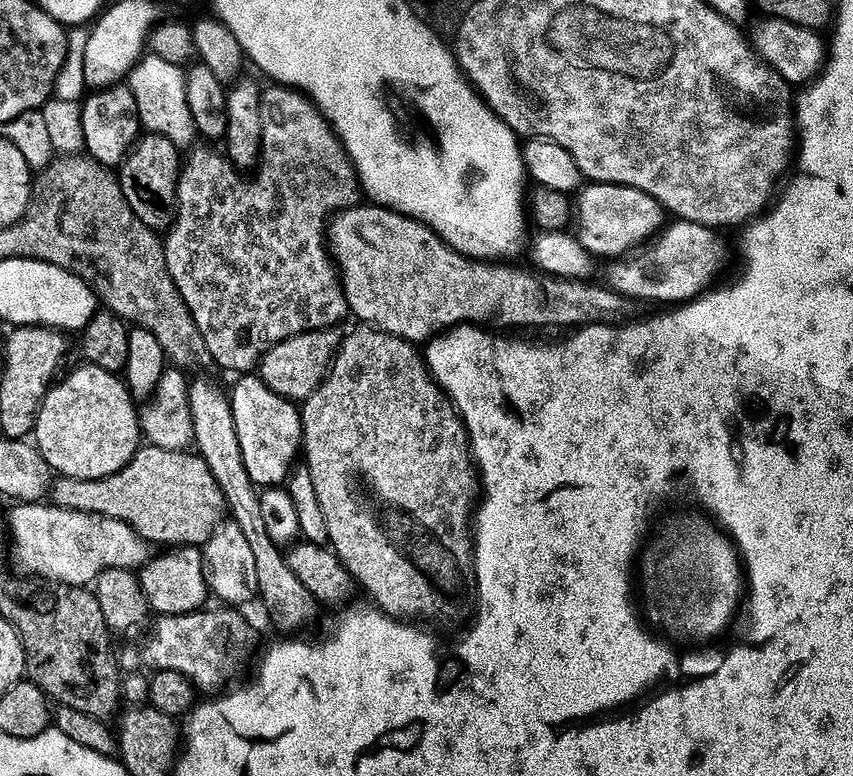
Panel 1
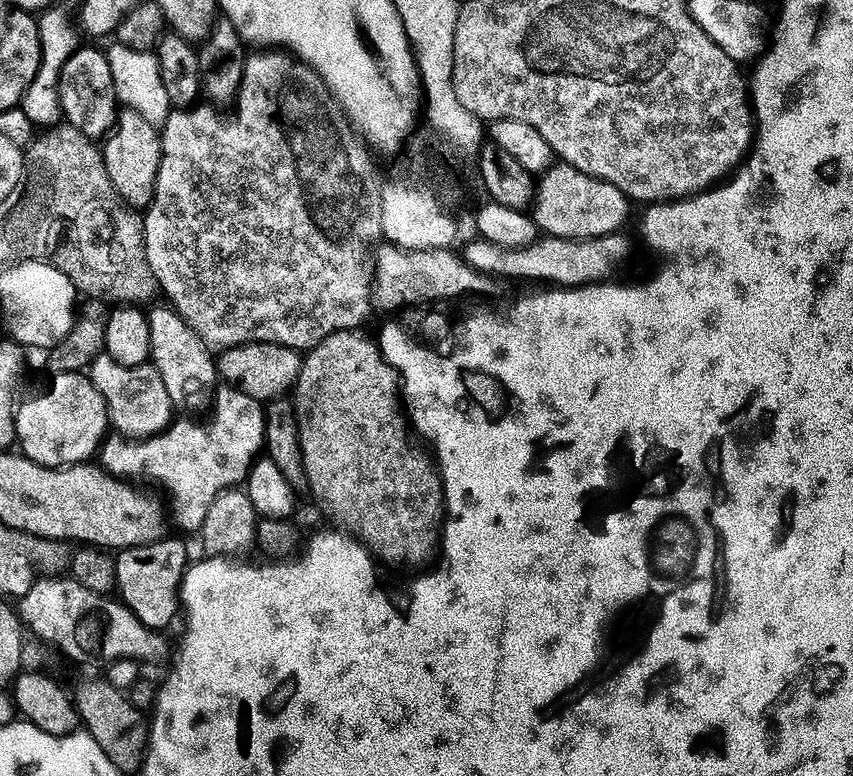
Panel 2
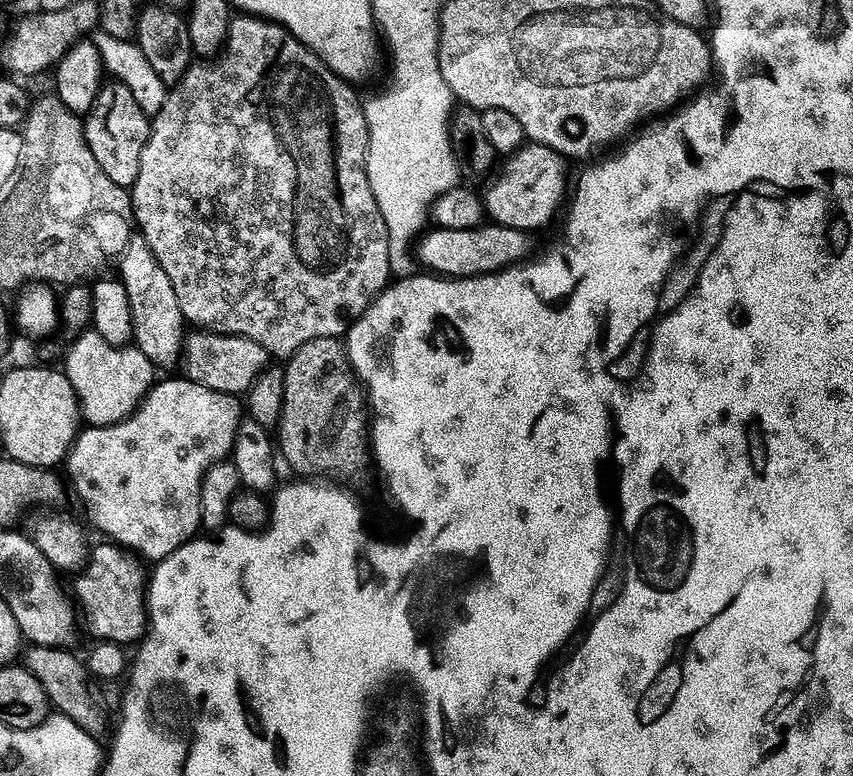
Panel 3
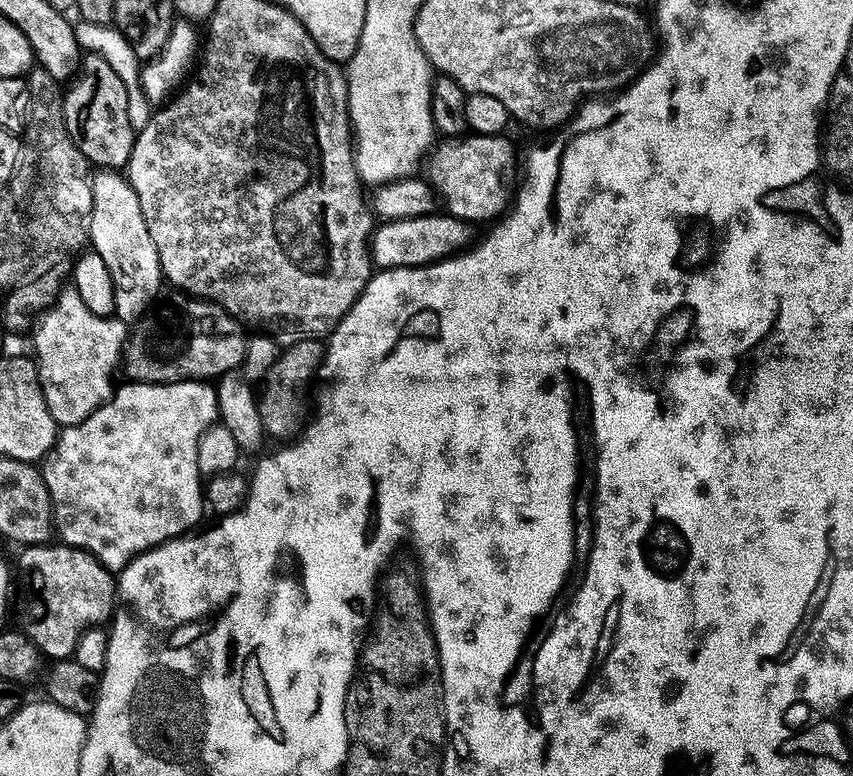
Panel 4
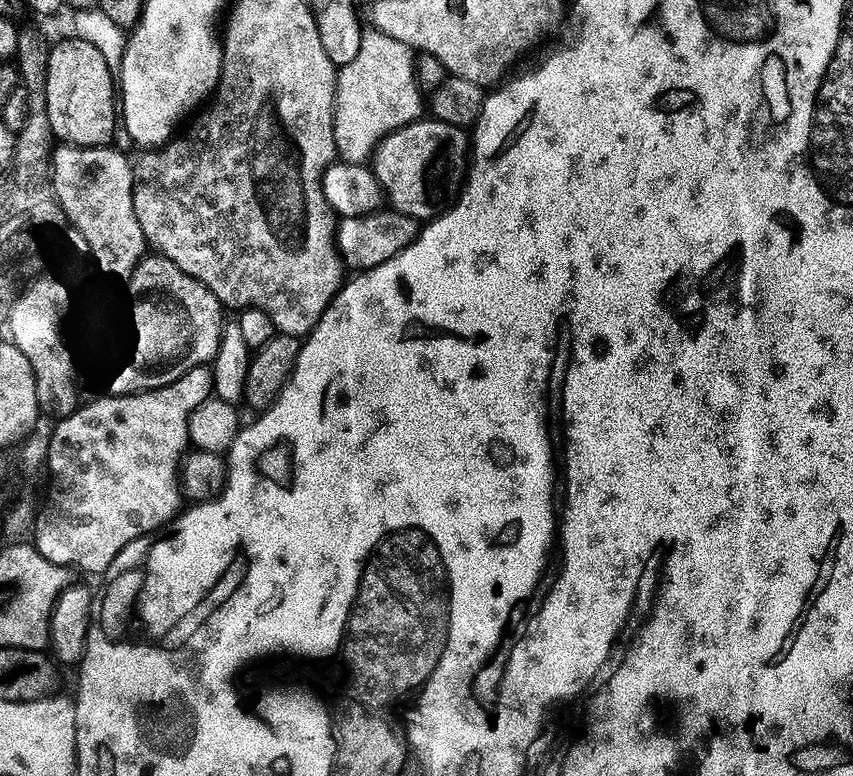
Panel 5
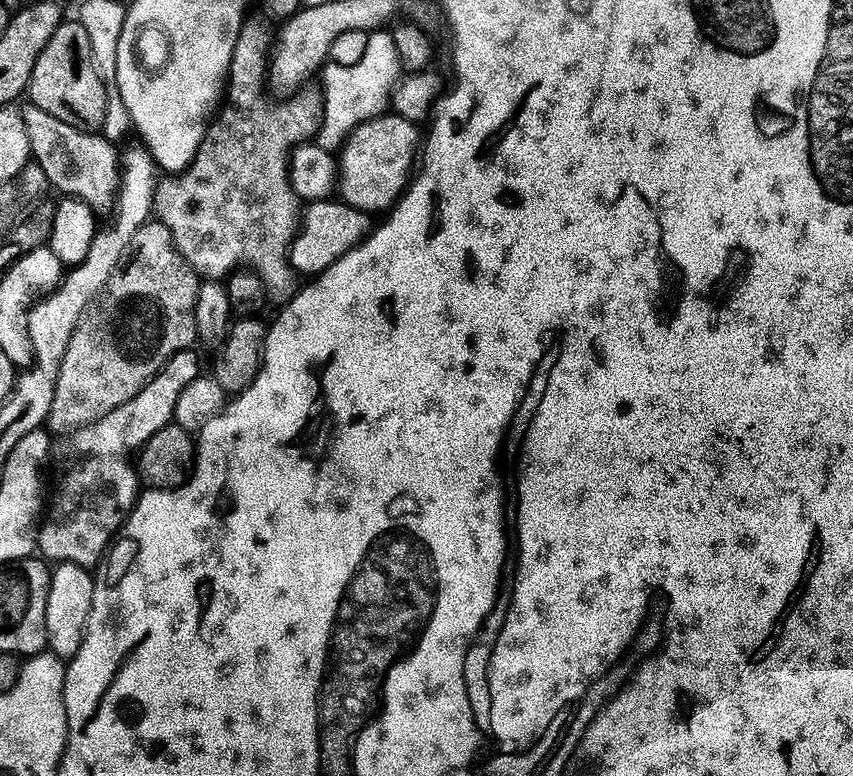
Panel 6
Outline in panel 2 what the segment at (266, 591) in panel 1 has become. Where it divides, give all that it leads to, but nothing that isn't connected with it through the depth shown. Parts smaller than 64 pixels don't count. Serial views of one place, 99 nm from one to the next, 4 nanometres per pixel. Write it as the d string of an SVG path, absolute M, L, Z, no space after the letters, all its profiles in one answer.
M171 306L147 309L152 342L151 363L154 364L166 384L166 391L177 409L185 408L185 413L200 414L209 407L218 387L218 373L213 349L207 348L194 334L194 330Z

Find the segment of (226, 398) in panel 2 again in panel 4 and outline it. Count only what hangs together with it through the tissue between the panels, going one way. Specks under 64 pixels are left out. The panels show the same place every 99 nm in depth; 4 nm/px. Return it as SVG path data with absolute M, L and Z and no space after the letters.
M179 380L169 384L141 384L139 382L124 382L112 393L112 399L106 401L94 413L81 422L80 425L65 427L57 435L56 443L48 452L42 464L46 490L50 494L52 503L52 523L54 532L63 543L72 548L81 548L88 552L102 567L107 568L113 574L119 574L124 567L132 561L132 557L141 556L146 550L165 544L167 540L175 540L176 537L191 533L197 527L200 515L206 512L205 499L202 491L202 477L198 470L198 442L202 434L213 424L217 423L220 414L220 406L216 397L216 389L211 383L203 380Z

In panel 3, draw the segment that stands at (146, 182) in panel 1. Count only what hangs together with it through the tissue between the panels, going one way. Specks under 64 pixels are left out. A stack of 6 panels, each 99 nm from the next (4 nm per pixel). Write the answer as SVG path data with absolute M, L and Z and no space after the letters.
M112 78L100 86L96 100L82 120L86 146L94 154L98 166L106 173L106 178L118 186L131 189L138 178L138 166L142 166L142 146L146 146L148 135L152 132L149 113L138 106L130 86Z

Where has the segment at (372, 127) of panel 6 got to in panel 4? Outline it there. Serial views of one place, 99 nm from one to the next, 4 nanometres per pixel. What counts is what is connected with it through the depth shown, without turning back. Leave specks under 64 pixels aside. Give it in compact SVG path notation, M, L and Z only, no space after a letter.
M468 134L460 138L444 138L431 149L426 160L426 180L438 194L442 208L449 216L460 220L495 221L510 207L510 197L518 180L518 156L507 135L478 136Z

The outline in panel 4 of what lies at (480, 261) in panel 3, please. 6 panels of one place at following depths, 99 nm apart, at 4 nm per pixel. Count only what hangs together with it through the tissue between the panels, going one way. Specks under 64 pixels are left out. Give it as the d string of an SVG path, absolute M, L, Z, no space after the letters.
M433 214L387 220L375 225L370 241L370 255L377 269L421 268L424 264L433 264L435 260L445 260L463 252L473 243L473 225L466 220L447 214Z

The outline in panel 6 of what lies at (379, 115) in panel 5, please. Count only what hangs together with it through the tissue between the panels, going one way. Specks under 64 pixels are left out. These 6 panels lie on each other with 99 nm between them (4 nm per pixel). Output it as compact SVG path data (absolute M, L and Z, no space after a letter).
M390 34L369 35L366 54L362 54L354 66L328 66L323 72L324 117L320 120L318 144L329 150L339 149L356 127L381 115L389 107L390 97L402 76L398 50L394 50L394 38Z

